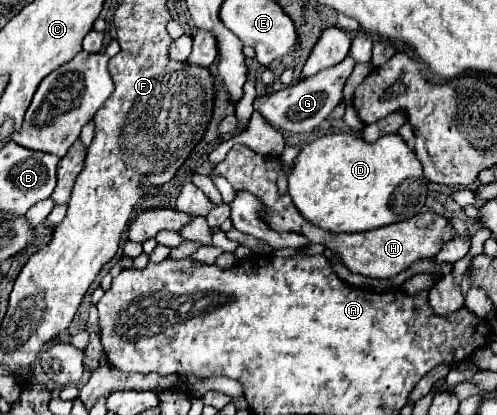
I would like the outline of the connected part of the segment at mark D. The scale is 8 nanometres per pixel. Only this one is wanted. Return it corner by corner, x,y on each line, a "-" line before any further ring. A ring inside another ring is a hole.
327,133
301,149
289,175
289,195
307,221
331,233
355,233
371,231
401,219
405,221
421,213
427,199
427,181
423,179
421,161
397,133
383,135
373,143
363,141
357,133

